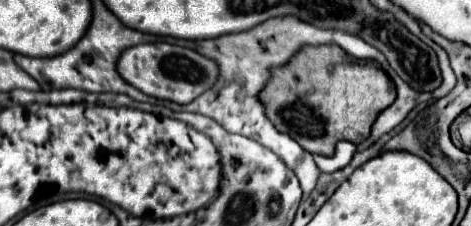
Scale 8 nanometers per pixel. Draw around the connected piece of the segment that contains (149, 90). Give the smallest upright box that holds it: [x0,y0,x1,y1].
[117,42,219,104]

